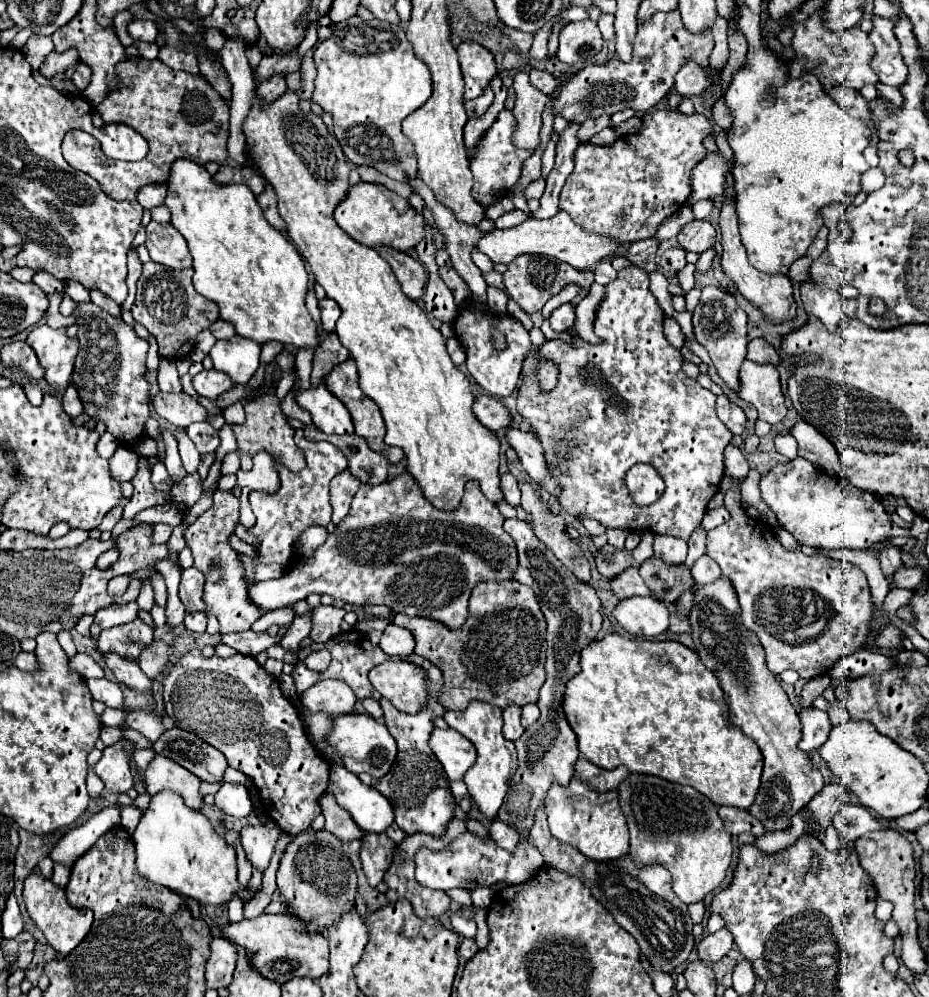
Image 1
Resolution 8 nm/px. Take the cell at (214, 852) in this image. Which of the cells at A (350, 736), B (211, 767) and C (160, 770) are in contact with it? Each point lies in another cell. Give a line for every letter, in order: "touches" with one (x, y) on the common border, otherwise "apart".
A: apart
B: apart
C: touches (180, 797)

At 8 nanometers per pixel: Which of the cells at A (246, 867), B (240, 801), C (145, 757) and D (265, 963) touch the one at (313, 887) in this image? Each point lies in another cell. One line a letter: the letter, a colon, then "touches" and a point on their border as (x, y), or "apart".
A: apart
B: apart
C: apart
D: touches (304, 924)

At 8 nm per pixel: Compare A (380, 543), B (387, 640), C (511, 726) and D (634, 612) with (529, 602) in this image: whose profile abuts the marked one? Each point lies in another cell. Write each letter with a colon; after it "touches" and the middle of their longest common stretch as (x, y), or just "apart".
A: touches (468, 607)
B: touches (408, 631)
C: touches (514, 703)
D: apart

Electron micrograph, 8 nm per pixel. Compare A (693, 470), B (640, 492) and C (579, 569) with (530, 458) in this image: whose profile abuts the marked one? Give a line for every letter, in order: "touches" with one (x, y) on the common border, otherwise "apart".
A: touches (546, 461)
B: apart
C: touches (535, 484)

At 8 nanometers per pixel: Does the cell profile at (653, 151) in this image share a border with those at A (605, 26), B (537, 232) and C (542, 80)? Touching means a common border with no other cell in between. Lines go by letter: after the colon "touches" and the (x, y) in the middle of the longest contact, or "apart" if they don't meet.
A: apart
B: touches (588, 231)
C: apart

